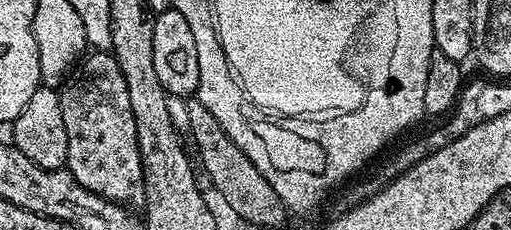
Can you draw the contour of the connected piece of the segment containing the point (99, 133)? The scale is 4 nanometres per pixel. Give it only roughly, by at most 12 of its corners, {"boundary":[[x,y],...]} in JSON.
{"boundary":[[113,54],[60,92],[66,168],[123,206],[146,199],[136,118]]}

